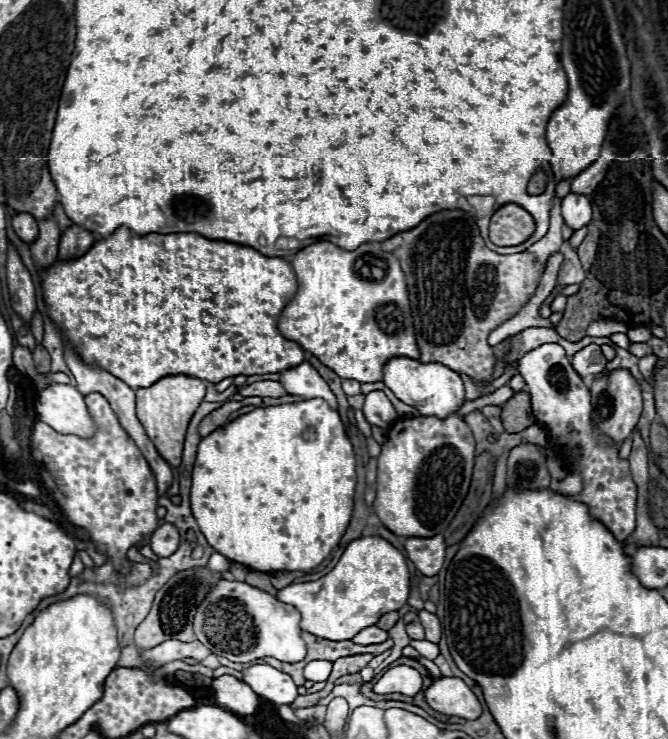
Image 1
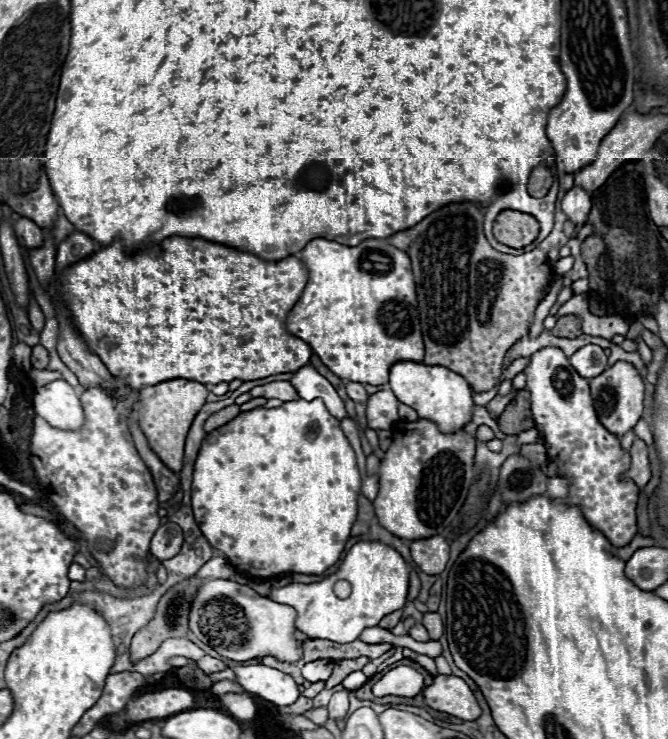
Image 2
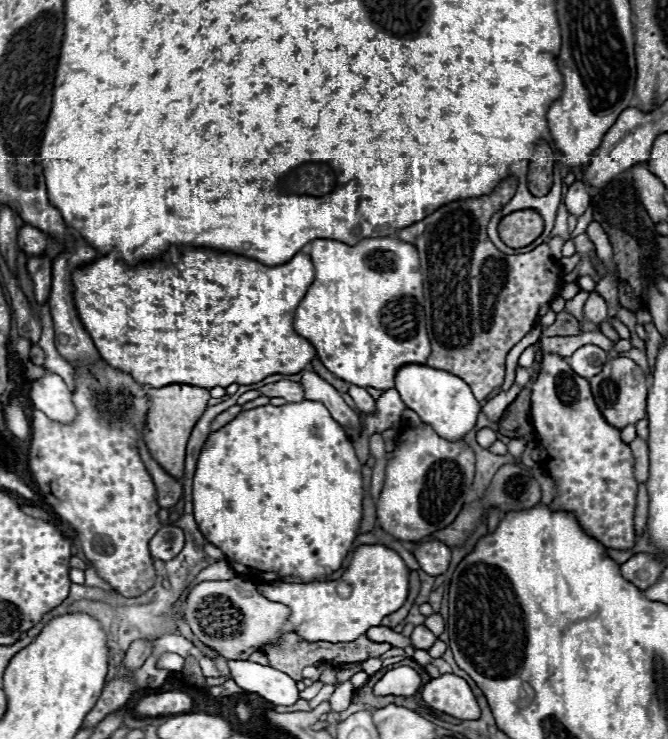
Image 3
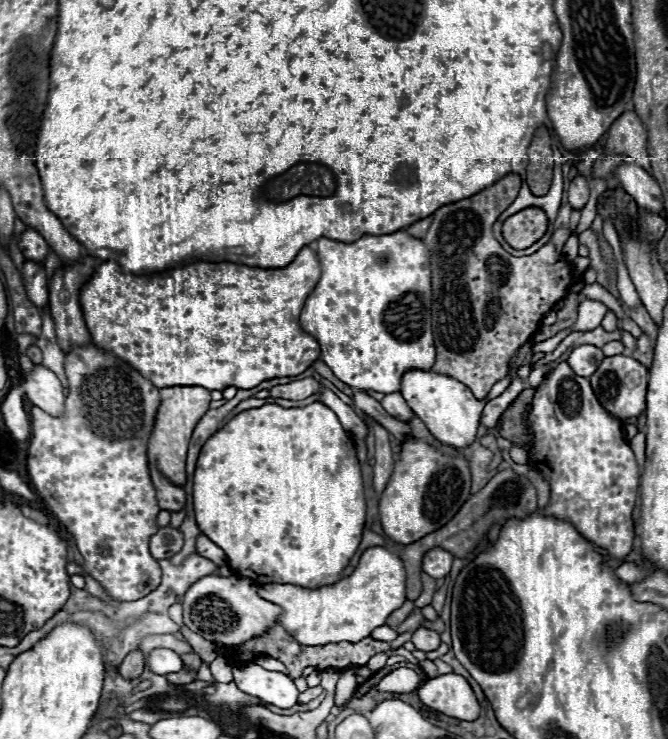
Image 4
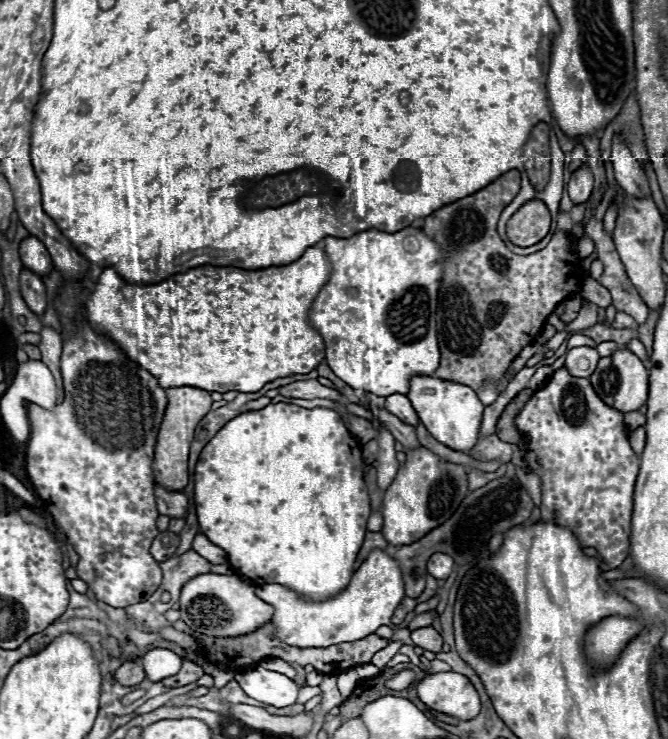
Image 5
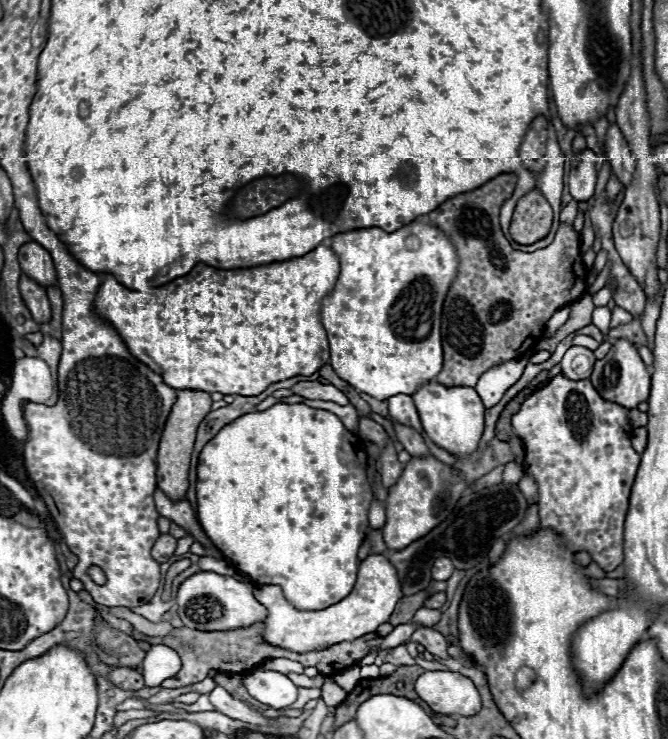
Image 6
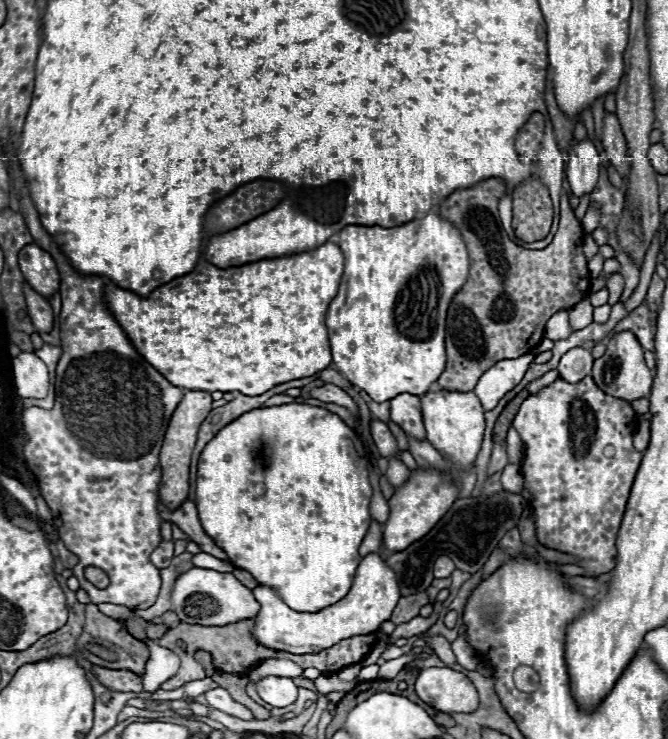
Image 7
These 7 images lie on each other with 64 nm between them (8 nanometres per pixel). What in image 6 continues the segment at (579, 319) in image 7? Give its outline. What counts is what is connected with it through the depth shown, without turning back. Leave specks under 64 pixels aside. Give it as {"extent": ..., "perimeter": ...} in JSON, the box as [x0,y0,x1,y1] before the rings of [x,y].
{"extent":[538,294,594,353],"perimeter":[[[584,294],[584,296],[572,306],[572,312],[570,312],[570,318],[566,320],[566,324],[556,332],[556,335],[552,339],[546,339],[544,342],[539,342],[538,349],[541,350],[542,348],[543,350],[553,353],[557,343],[568,336],[568,334],[591,324],[594,308],[591,295]]]}

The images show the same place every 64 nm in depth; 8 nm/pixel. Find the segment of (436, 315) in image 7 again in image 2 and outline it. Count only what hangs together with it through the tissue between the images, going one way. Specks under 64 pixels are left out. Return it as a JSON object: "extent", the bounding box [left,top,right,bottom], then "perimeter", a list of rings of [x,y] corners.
{"extent":[286,238,424,386],"perimeter":[[[316,238],[294,256],[308,270],[308,282],[294,308],[288,312],[286,330],[304,340],[338,378],[378,386],[388,384],[388,372],[394,362],[422,362],[424,342],[418,326],[416,286],[408,254],[388,246],[384,240],[364,240],[362,244],[350,248]]]}

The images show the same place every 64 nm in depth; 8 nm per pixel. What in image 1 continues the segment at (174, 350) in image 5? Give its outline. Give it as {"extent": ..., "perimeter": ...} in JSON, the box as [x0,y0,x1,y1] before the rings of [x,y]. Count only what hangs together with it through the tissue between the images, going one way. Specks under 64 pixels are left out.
{"extent":[40,226,306,390],"perimeter":[[[120,226],[108,238],[102,238],[102,240],[94,242],[94,246],[92,246],[92,250],[88,250],[88,254],[84,254],[80,258],[72,258],[72,260],[56,260],[48,268],[40,270],[40,282],[42,282],[42,292],[44,292],[44,302],[46,302],[48,316],[54,322],[54,326],[58,328],[58,332],[62,334],[62,338],[68,342],[68,346],[86,364],[92,364],[100,370],[110,372],[112,376],[126,382],[132,390],[148,388],[154,382],[158,382],[160,378],[176,376],[176,374],[194,376],[194,378],[208,380],[208,382],[216,384],[224,378],[240,376],[240,374],[252,376],[252,374],[282,372],[286,368],[298,366],[306,358],[306,352],[302,350],[300,344],[296,344],[292,340],[286,340],[276,330],[278,328],[276,326],[278,314],[290,302],[290,298],[296,292],[296,286],[298,286],[290,262],[286,262],[282,258],[264,256],[258,250],[248,248],[248,246],[230,244],[230,242],[224,242],[224,240],[208,240],[208,238],[204,238],[200,234],[192,234],[192,232],[190,234],[146,234],[146,236],[138,236],[138,234],[130,232],[126,226]]]}

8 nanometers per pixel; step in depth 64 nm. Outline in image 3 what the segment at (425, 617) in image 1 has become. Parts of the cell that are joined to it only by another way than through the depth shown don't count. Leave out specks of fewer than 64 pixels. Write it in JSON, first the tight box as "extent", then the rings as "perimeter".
{"extent":[424,614,444,636],"perimeter":[[[432,614],[432,616],[428,616],[426,622],[424,622],[424,626],[426,626],[428,630],[432,630],[434,636],[440,636],[440,634],[444,632],[444,620],[442,620],[440,614]]]}

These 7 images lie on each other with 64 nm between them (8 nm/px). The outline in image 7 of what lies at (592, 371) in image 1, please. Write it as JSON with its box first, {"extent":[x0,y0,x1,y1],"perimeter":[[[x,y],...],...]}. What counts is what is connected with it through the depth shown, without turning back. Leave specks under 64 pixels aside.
{"extent":[558,348,592,382],"perimeter":[[[572,348],[568,350],[558,364],[558,372],[560,378],[568,380],[568,382],[580,382],[582,378],[586,378],[592,372],[592,354],[586,348]]]}

